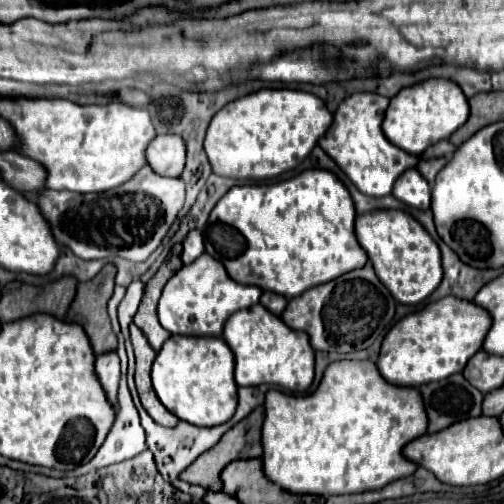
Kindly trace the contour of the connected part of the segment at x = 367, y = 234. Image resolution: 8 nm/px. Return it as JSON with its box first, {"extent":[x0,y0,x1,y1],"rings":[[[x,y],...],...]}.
{"extent":[355,210,443,304],"rings":[[[373,210],[357,216],[355,234],[365,248],[379,280],[401,304],[417,304],[425,300],[443,278],[441,252],[427,230],[403,210]]]}

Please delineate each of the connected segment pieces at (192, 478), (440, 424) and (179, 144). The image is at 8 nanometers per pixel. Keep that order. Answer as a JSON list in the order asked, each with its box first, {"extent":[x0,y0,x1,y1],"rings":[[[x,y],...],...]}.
[{"extent":[181,406,265,490],"rings":[[[259,406],[255,408],[255,412],[251,412],[251,416],[243,418],[239,424],[235,424],[235,428],[231,428],[223,440],[219,440],[219,444],[215,444],[215,448],[209,448],[207,452],[203,452],[203,456],[199,456],[199,460],[195,460],[195,464],[191,464],[191,468],[181,472],[181,480],[191,482],[191,484],[199,484],[203,488],[213,488],[213,490],[221,490],[221,470],[231,462],[231,460],[243,460],[243,458],[259,458],[263,454],[263,444],[261,444],[261,426],[265,420],[265,408]]]},{"extent":[421,374,483,434],"rings":[[[451,374],[445,380],[423,384],[421,394],[429,416],[429,434],[481,414],[483,392],[471,386],[463,374]]]},{"extent":[145,134,185,176],"rings":[[[165,134],[151,140],[145,150],[145,160],[159,176],[179,176],[185,168],[185,144],[181,136]]]}]

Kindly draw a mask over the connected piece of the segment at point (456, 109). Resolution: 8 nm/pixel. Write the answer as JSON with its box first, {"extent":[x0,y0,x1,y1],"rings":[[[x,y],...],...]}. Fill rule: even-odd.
{"extent":[383,78,469,156],"rings":[[[429,78],[403,88],[397,96],[391,98],[383,120],[383,132],[397,148],[421,156],[429,146],[437,144],[443,138],[449,138],[459,126],[467,122],[467,118],[469,104],[461,88],[445,78]]]}

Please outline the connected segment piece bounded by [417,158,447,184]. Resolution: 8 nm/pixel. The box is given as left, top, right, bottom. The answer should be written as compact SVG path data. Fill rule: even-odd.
M421 158L419 164L417 164L417 168L419 168L419 172L423 174L423 178L427 178L429 184L433 184L437 172L439 172L445 164L447 164L447 158L431 158L431 160L423 160L423 158Z

